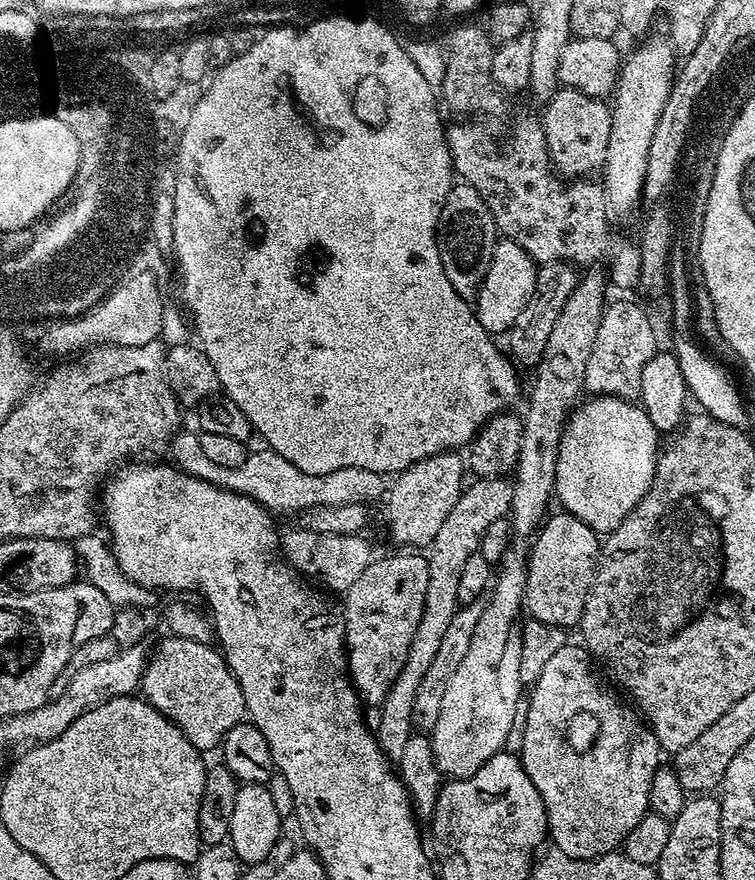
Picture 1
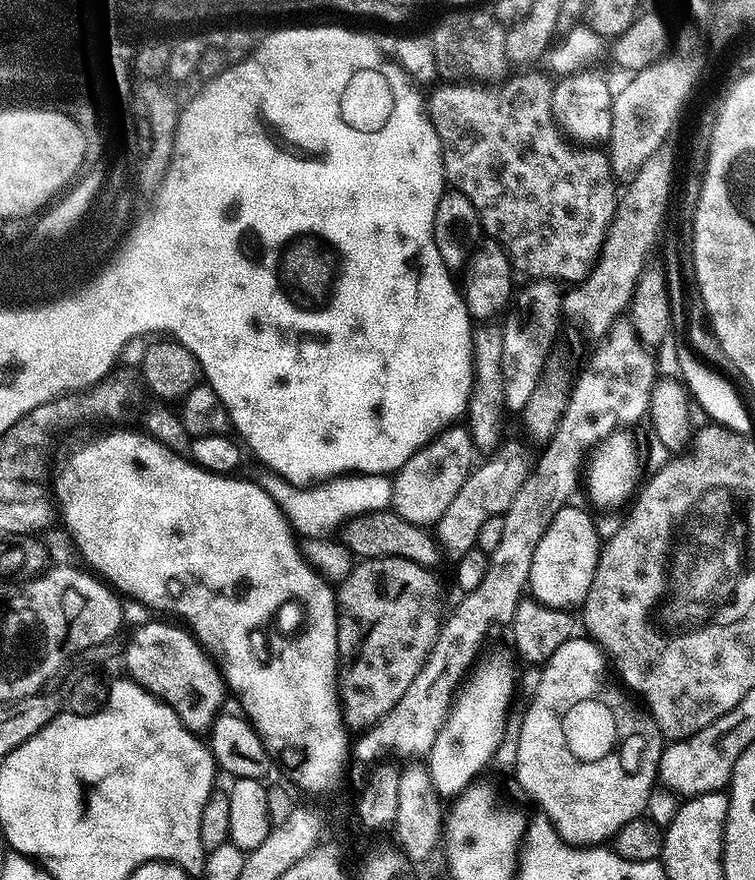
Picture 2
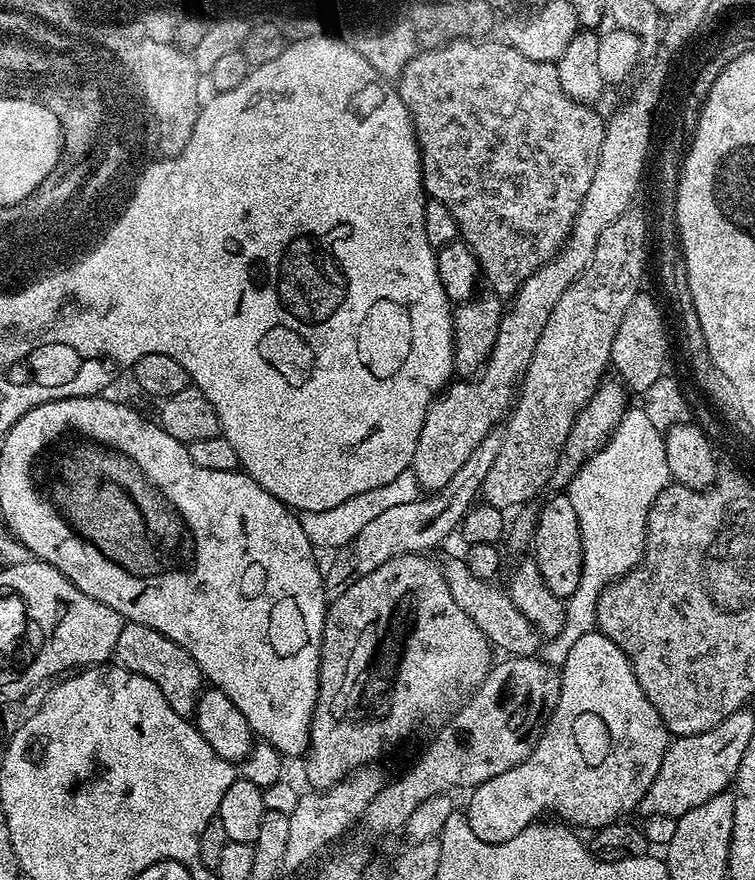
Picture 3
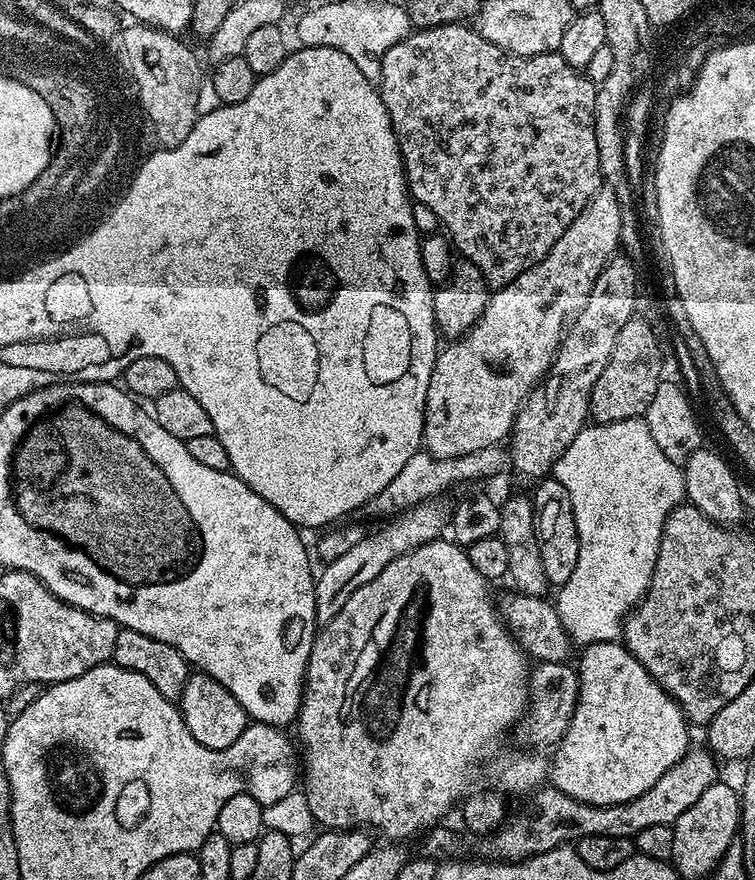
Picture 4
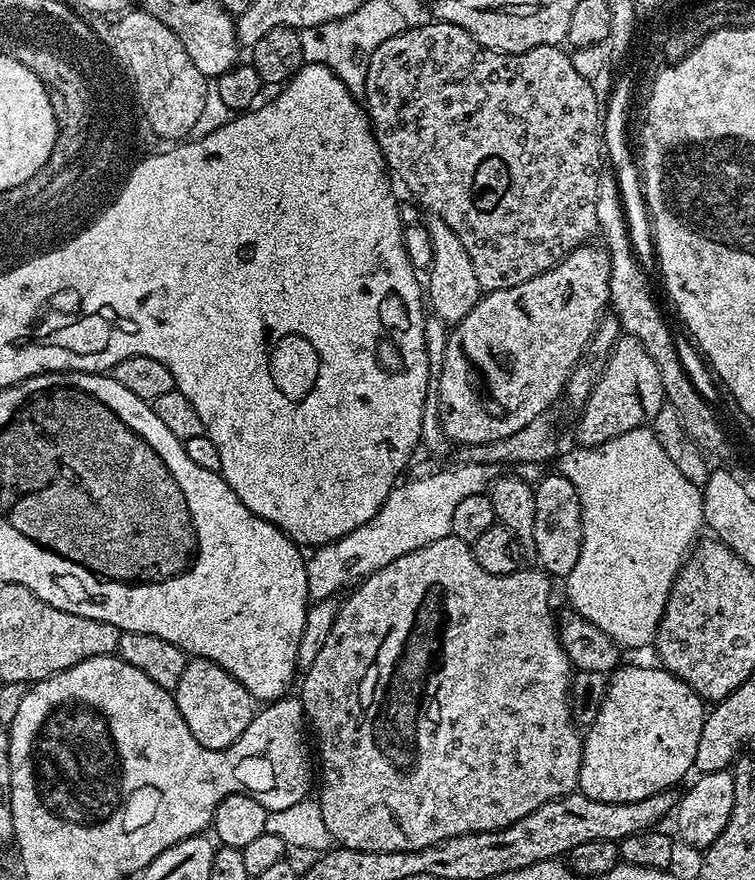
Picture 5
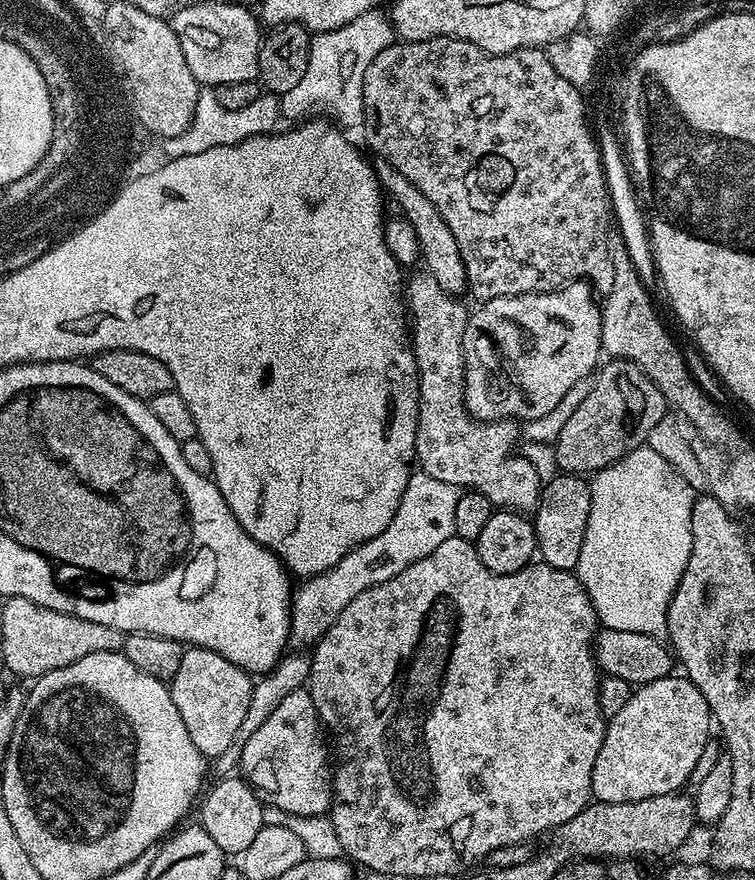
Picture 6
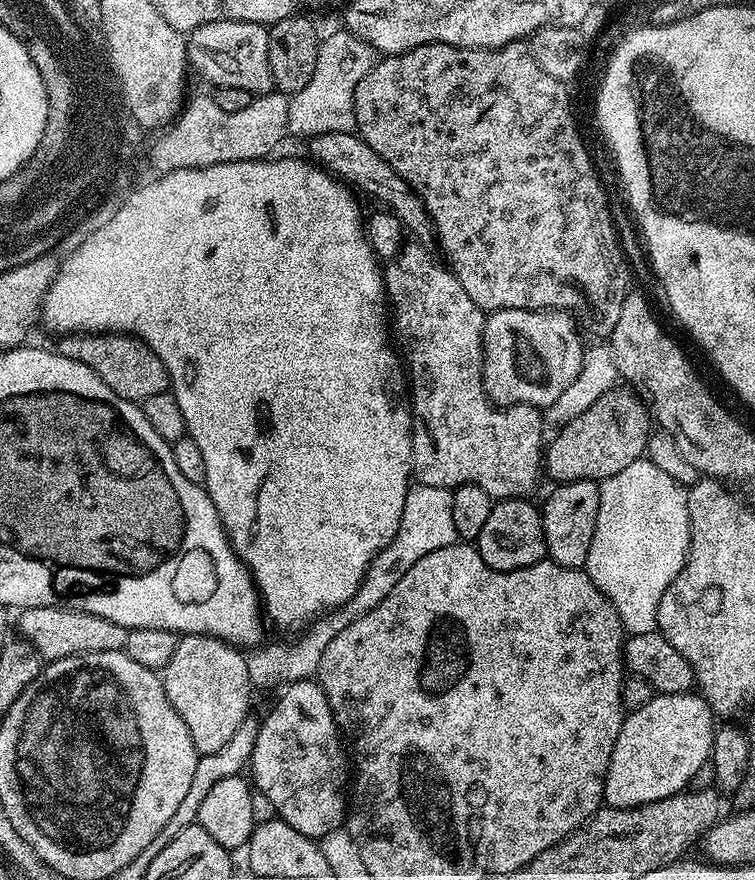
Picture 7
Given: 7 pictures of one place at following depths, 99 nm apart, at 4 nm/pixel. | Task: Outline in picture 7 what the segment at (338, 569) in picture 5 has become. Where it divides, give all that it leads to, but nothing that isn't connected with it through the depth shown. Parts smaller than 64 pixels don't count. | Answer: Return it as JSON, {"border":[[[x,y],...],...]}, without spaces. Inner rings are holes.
{"border":[[[419,482],[413,483],[406,494],[406,506],[402,506],[398,534],[394,534],[392,541],[372,559],[364,580],[358,586],[356,593],[348,599],[348,603],[343,605],[342,611],[333,610],[313,619],[300,634],[304,636],[298,637],[293,644],[288,644],[285,648],[274,649],[272,656],[254,656],[256,654],[248,656],[248,673],[253,689],[276,687],[279,689],[281,686],[291,684],[294,680],[307,680],[315,677],[326,643],[324,628],[328,634],[335,634],[344,629],[348,621],[374,610],[374,606],[378,606],[378,602],[382,602],[382,598],[386,598],[386,594],[394,590],[398,578],[402,578],[402,574],[406,574],[406,570],[410,570],[410,566],[414,566],[418,558],[426,558],[426,554],[434,550],[442,550],[442,546],[450,546],[457,543],[457,540],[458,537],[454,530],[452,492],[447,488],[426,486]]]}

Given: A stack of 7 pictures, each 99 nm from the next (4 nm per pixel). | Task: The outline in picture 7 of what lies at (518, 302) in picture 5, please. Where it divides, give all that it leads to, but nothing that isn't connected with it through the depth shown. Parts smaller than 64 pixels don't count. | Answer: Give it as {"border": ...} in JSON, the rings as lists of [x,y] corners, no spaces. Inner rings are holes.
{"border":[[[503,308],[487,313],[484,321],[484,389],[489,400],[497,406],[525,404],[531,408],[546,410],[578,378],[586,344],[580,341],[581,329],[575,319],[567,312],[541,310],[535,312],[529,308]]]}

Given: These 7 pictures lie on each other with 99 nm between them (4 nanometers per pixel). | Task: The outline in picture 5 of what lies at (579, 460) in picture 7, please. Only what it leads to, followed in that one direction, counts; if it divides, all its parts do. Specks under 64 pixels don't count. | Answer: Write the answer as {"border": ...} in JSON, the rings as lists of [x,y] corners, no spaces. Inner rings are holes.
{"border":[[[621,335],[607,360],[603,361],[588,400],[579,409],[575,443],[593,448],[610,438],[618,438],[618,434],[651,425],[665,403],[662,378],[658,374],[658,366],[654,366],[654,358],[646,354],[646,346],[642,346],[638,338]]]}

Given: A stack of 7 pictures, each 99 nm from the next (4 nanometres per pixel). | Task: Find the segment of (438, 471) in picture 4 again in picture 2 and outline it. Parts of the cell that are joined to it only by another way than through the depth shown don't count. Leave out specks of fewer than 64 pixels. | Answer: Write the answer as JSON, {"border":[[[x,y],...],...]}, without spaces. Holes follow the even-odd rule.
{"border":[[[275,474],[265,475],[262,483],[264,489],[274,498],[274,502],[288,519],[297,537],[310,540],[323,540],[331,537],[331,532],[339,533],[349,521],[360,516],[368,516],[373,512],[383,512],[392,503],[391,475],[365,476],[363,474],[348,474],[343,478],[333,479],[315,490],[297,490],[291,484],[284,483]]]}

